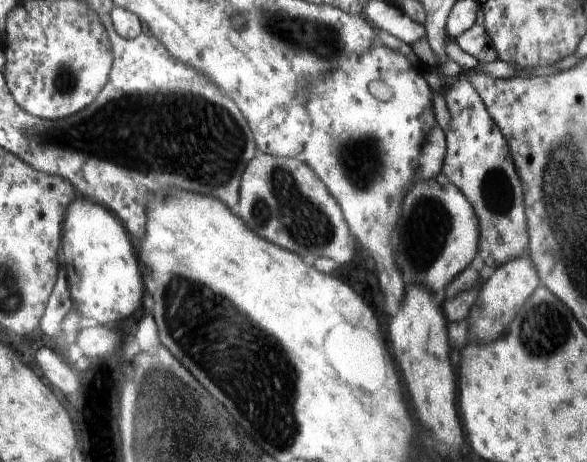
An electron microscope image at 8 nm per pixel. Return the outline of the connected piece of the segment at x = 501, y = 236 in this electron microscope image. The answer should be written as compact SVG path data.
M456 77L444 78L447 86L442 94L450 113L450 127L443 130L446 155L441 172L466 194L466 199L478 214L480 264L498 269L512 259L528 258L529 239L522 203L522 185L506 139L486 111L486 105L472 83L468 84Z

